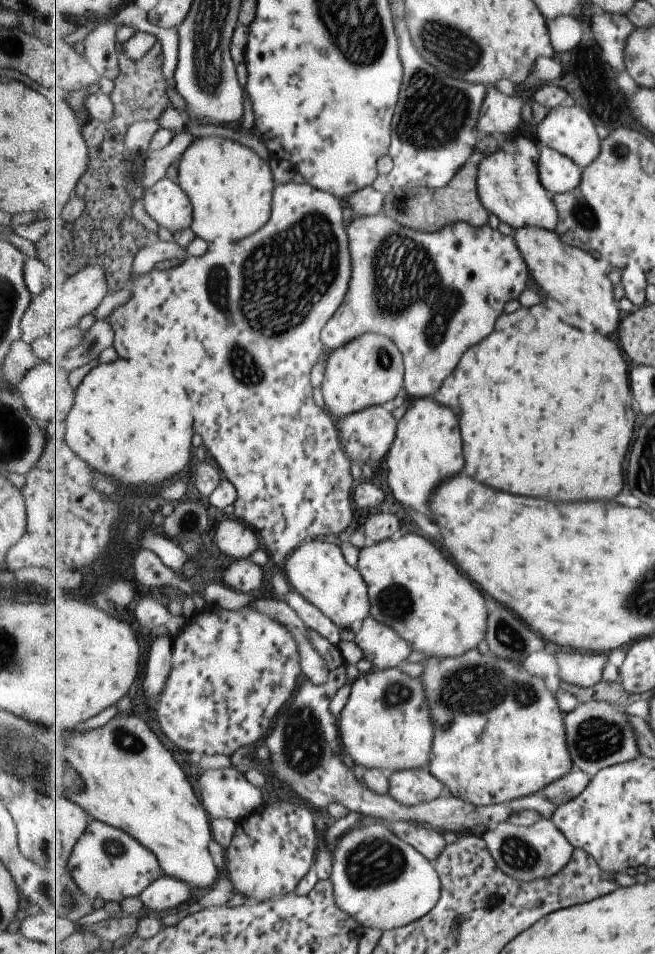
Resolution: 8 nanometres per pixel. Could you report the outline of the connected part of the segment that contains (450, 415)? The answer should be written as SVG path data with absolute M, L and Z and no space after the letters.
M421 397L407 400L407 410L398 420L395 442L386 456L388 468L387 483L401 504L406 508L415 508L419 512L429 512L427 498L431 488L443 478L455 476L465 466L463 440L457 414L435 402L433 397Z

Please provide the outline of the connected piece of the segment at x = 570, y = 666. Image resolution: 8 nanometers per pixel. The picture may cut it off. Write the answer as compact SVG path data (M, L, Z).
M559 652L554 657L561 680L583 689L590 689L603 681L605 667L609 664L609 655L603 653Z

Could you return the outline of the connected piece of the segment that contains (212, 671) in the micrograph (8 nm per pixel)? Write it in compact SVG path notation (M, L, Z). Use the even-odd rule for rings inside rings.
M199 604L195 624L185 626L182 633L174 639L173 643L173 670L171 671L161 700L156 708L156 716L162 732L177 745L179 749L190 753L192 757L196 757L202 753L210 755L223 753L231 757L234 752L239 752L241 746L249 745L251 747L253 744L257 744L259 740L264 740L268 732L273 728L273 724L275 724L274 720L277 718L281 707L284 707L284 704L289 702L289 699L292 698L301 684L303 672L300 665L300 653L298 652L298 644L292 635L292 631L285 628L279 621L273 620L267 615L253 609L250 604L245 605L238 611L230 610L230 612L215 608L212 604Z

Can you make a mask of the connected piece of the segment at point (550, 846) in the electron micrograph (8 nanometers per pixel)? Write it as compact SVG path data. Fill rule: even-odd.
M541 819L528 827L505 821L498 824L496 829L485 831L482 837L501 872L521 883L559 875L572 862L576 852L576 846L553 822L553 819Z

